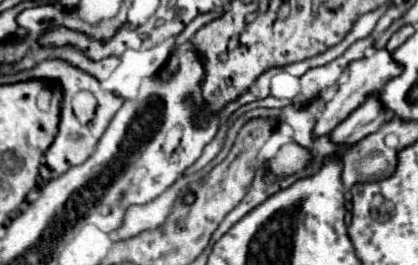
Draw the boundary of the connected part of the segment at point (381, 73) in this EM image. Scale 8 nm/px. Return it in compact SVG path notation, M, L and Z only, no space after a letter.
M386 48L376 50L370 58L360 58L356 62L352 62L348 66L348 80L344 84L340 84L338 90L336 90L336 94L334 94L334 98L326 102L326 108L324 108L320 120L318 120L316 128L314 128L314 134L316 136L330 134L334 130L334 126L338 126L338 122L346 120L346 114L350 114L350 110L356 110L362 104L362 98L366 98L366 94L380 92L400 72L402 72L402 66L392 58L392 52L388 52Z

